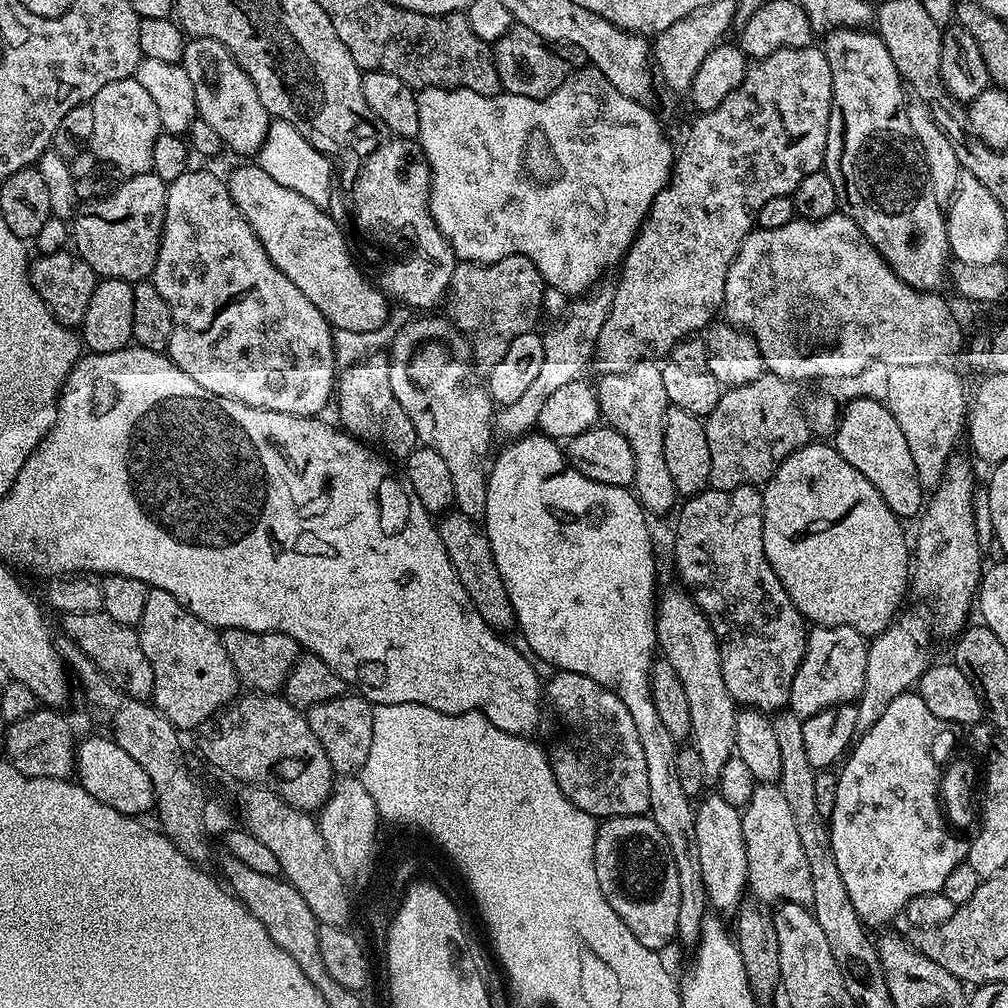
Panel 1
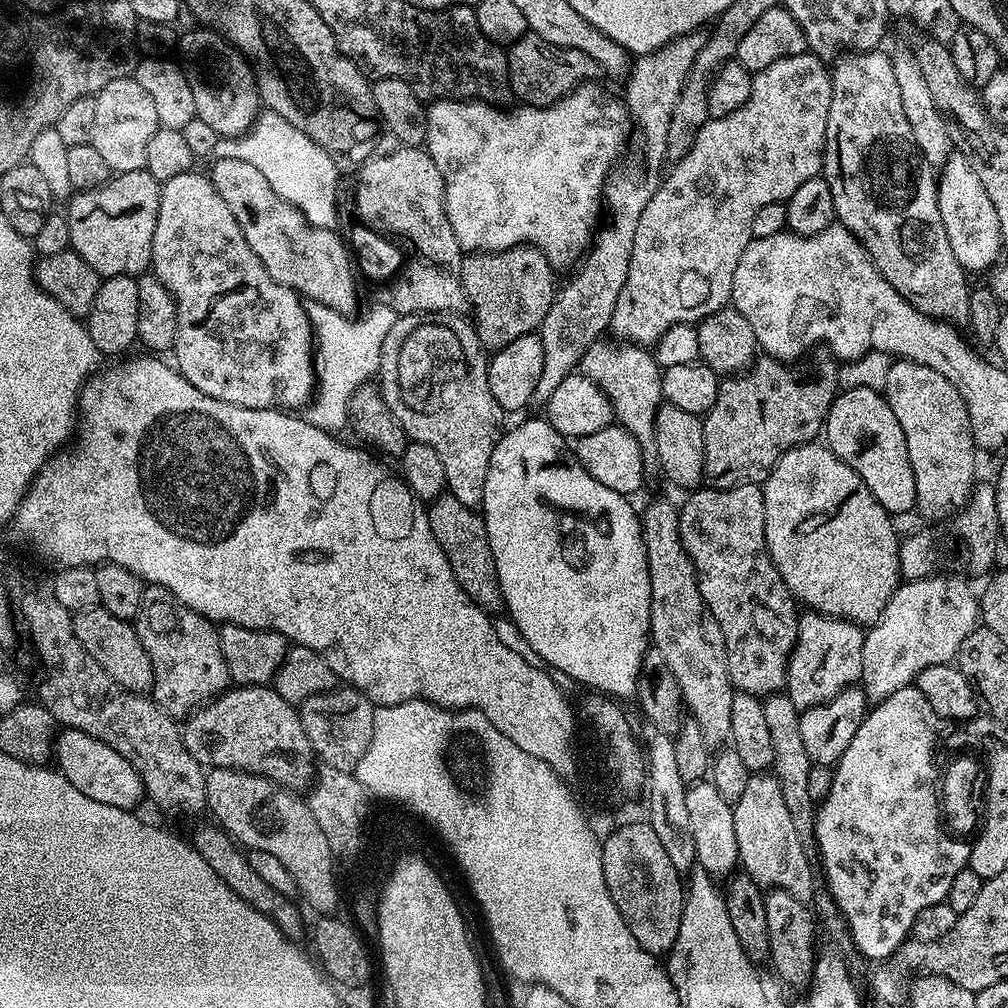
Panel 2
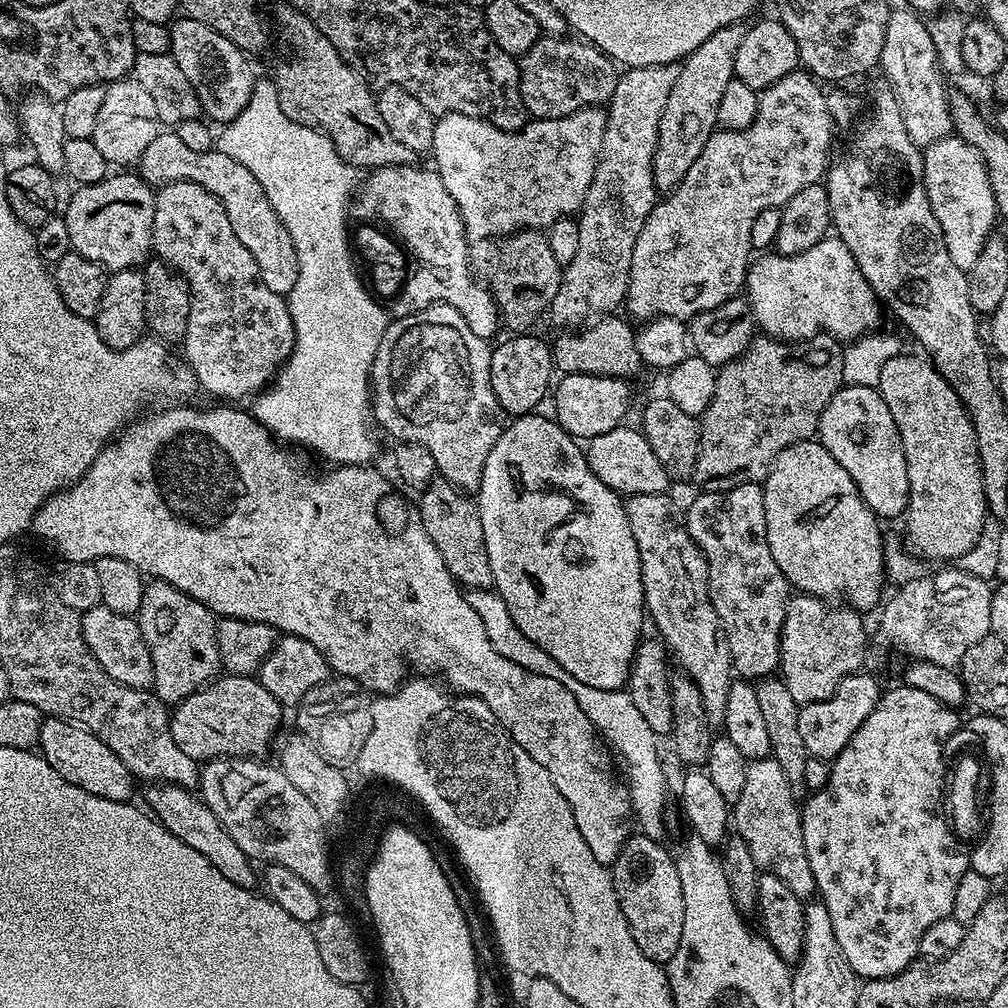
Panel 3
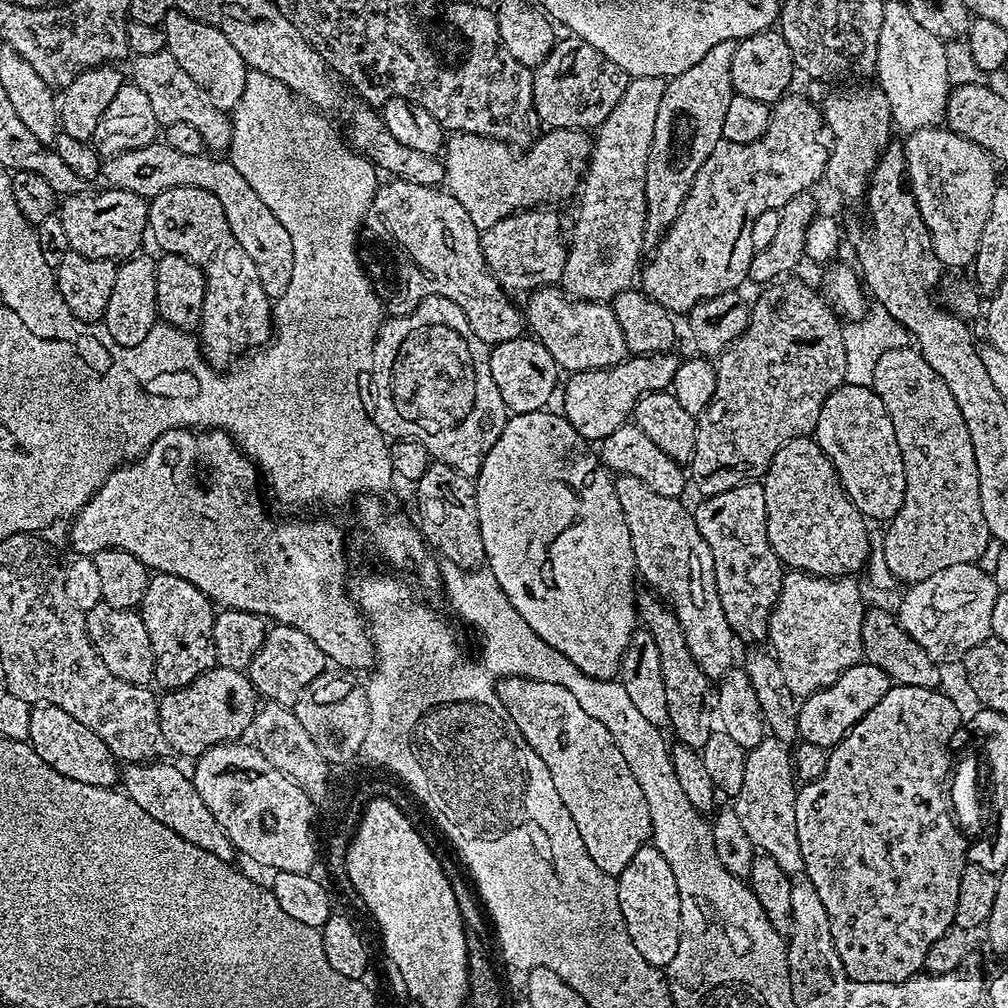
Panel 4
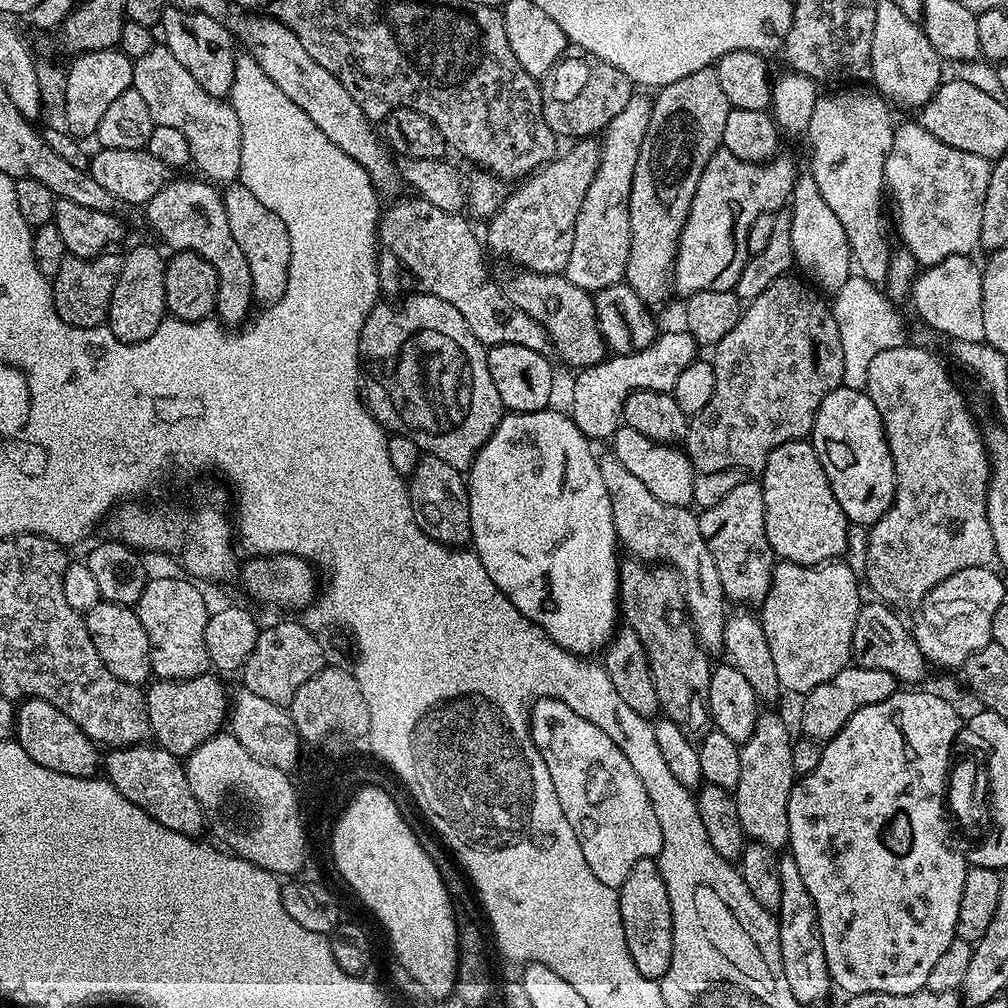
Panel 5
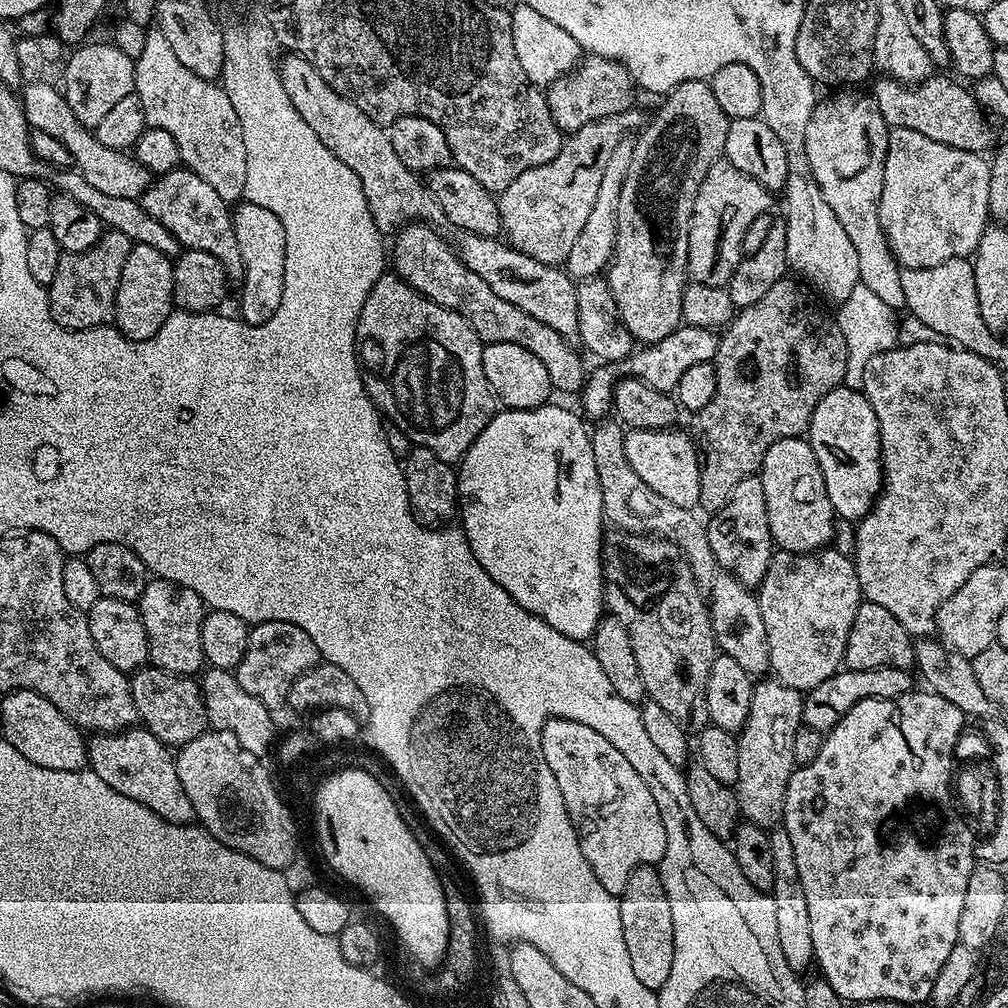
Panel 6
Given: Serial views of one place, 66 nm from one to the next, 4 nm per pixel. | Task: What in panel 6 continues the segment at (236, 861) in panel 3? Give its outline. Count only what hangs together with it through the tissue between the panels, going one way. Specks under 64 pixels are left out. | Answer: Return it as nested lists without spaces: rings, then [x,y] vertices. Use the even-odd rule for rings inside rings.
[[[143,726],[125,728],[122,732],[106,732],[96,734],[87,741],[88,768],[110,790],[118,790],[118,794],[126,794],[126,798],[134,798],[134,802],[145,804],[158,818],[171,824],[193,823],[194,813],[190,806],[190,798],[186,798],[186,790],[182,790],[182,782],[178,782],[178,770],[173,749],[162,743],[150,730]]]

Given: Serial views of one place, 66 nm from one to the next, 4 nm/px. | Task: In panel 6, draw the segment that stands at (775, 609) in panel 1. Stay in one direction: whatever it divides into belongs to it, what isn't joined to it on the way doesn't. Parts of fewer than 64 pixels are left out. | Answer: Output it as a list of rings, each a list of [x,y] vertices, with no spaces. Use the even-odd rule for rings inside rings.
[[[759,475],[747,476],[734,486],[728,500],[707,521],[708,545],[714,554],[717,565],[723,571],[738,578],[746,587],[755,589],[764,581],[766,570],[774,555],[774,545],[770,526],[766,518],[766,494],[762,490]]]

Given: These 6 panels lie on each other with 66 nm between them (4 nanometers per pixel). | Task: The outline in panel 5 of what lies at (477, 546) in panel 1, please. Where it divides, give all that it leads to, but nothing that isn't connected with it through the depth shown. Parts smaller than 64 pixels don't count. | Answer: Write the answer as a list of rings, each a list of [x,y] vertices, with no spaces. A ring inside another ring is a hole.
[[[424,454],[406,487],[416,524],[430,539],[447,548],[464,548],[471,541],[468,486],[461,469],[450,466],[450,462],[442,462],[442,458]]]

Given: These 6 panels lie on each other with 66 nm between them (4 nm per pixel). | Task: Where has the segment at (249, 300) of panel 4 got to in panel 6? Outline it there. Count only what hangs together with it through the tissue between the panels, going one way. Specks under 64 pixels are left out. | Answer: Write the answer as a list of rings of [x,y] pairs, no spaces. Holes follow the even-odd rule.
[[[181,166],[165,176],[156,176],[139,202],[146,214],[154,214],[154,218],[158,218],[185,249],[206,250],[206,254],[214,254],[214,258],[222,262],[229,274],[243,273],[242,254],[238,250],[238,238],[234,238],[229,201],[218,198],[210,182],[202,182],[198,174]]]

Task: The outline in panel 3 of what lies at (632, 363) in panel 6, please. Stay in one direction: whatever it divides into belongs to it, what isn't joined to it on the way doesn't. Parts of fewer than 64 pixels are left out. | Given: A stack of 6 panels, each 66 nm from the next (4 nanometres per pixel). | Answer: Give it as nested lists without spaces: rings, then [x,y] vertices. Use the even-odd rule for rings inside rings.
[[[581,372],[561,375],[554,384],[556,423],[562,425],[580,442],[593,440],[598,434],[606,434],[610,430],[621,427],[625,423],[624,415],[628,412],[628,403],[632,400],[632,392],[628,389],[628,384],[627,379],[618,376],[595,376]]]

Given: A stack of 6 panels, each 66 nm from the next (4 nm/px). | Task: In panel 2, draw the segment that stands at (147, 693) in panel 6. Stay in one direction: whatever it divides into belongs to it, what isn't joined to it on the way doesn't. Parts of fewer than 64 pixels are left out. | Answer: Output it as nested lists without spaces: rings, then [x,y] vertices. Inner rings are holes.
[[[272,686],[229,687],[203,706],[197,707],[183,721],[182,735],[186,750],[190,750],[192,757],[205,769],[236,768],[240,772],[253,772],[255,776],[264,776],[283,788],[293,790],[307,789],[314,779],[314,753],[310,738],[306,738],[306,730],[302,730],[297,705],[286,702],[286,698],[279,696]]]

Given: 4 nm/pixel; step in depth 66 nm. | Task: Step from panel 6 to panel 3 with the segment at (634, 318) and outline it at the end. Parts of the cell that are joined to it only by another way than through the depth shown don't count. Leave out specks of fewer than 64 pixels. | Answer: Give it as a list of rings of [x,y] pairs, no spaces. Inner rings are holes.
[[[741,22],[722,26],[722,30],[714,30],[714,34],[710,34],[710,38],[706,38],[706,42],[702,42],[702,46],[698,46],[698,50],[694,50],[689,56],[684,57],[680,64],[680,73],[674,81],[674,86],[670,89],[670,98],[666,98],[666,110],[662,110],[662,122],[658,122],[658,142],[654,150],[652,173],[657,189],[661,193],[671,192],[678,186],[678,182],[682,182],[682,178],[686,176],[686,170],[690,170],[690,166],[694,166],[694,158],[698,158],[698,154],[702,154],[702,146],[706,146],[712,133],[717,131],[718,102],[722,102],[723,91],[735,77],[734,54],[738,54],[738,46],[748,27],[747,23]]]

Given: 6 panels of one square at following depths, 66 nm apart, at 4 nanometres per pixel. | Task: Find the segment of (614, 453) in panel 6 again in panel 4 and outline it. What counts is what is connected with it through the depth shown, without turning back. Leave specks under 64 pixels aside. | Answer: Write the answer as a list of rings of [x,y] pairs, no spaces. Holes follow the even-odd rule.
[[[617,475],[614,480],[618,502],[622,506],[622,514],[629,531],[630,546],[634,548],[634,562],[641,581],[653,584],[655,595],[659,596],[671,608],[673,615],[682,626],[686,646],[694,658],[694,662],[706,674],[709,680],[716,682],[727,674],[734,666],[732,660],[732,640],[734,633],[730,622],[726,622],[726,614],[722,614],[722,602],[718,598],[718,586],[714,574],[714,554],[710,554],[710,546],[706,546],[706,538],[698,534],[695,515],[679,499],[671,500],[662,494],[654,494],[650,486],[646,486],[638,478]]]

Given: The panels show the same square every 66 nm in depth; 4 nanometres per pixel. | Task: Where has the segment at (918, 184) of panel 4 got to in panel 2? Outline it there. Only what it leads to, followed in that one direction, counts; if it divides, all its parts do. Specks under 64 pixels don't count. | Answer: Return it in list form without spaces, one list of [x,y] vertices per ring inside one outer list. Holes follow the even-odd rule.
[[[952,154],[943,161],[940,170],[936,181],[938,210],[942,214],[942,226],[946,226],[946,238],[950,238],[950,250],[954,250],[954,258],[958,258],[966,270],[991,269],[997,263],[996,255],[1002,252],[998,213],[982,187],[974,166],[965,156]]]

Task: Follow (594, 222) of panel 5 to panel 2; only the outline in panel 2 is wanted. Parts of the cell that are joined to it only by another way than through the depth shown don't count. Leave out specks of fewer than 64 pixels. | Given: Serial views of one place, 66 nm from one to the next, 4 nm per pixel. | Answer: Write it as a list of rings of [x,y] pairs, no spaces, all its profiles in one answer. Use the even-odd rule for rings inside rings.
[[[703,31],[689,32],[631,61],[630,71],[623,81],[622,99],[631,123],[640,127],[640,136],[644,139],[644,160],[634,161],[624,172],[610,172],[604,181],[602,200],[606,205],[606,220],[608,216],[612,224],[605,228],[603,225],[595,233],[594,243],[575,269],[576,277],[557,291],[546,318],[540,324],[538,335],[544,351],[544,365],[542,378],[538,378],[538,386],[534,386],[533,405],[547,405],[550,394],[562,386],[562,378],[577,371],[582,354],[586,354],[589,346],[609,331],[614,302],[618,302],[618,294],[622,294],[622,286],[626,286],[626,274],[634,246],[634,229],[638,227],[638,218],[642,218],[642,210],[646,210],[646,202],[654,198],[662,179],[660,163],[666,160],[670,114],[674,110],[674,102],[678,102],[680,92],[684,89],[684,83],[688,81],[694,58],[698,50],[702,50],[705,39]]]

